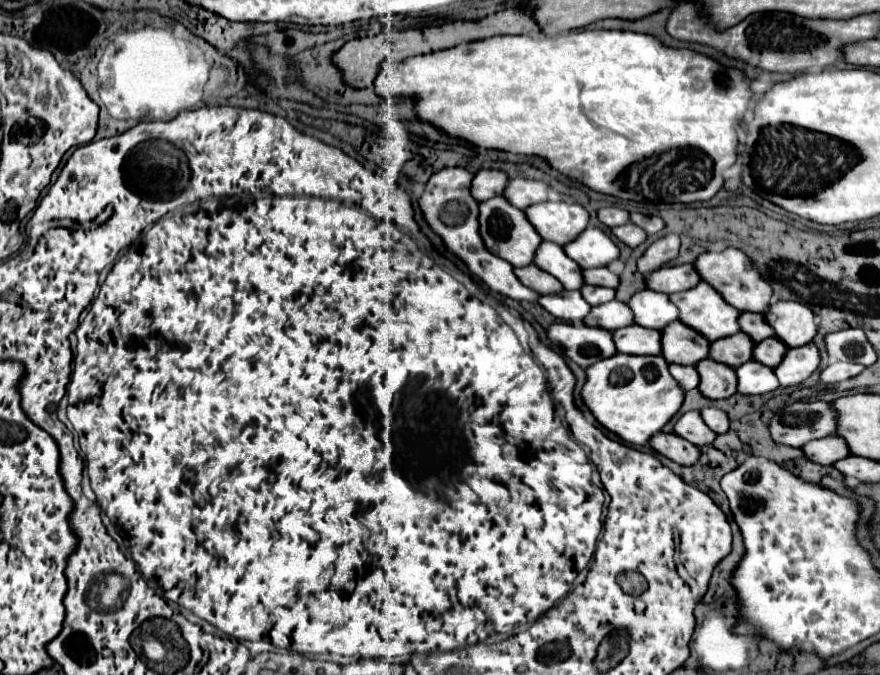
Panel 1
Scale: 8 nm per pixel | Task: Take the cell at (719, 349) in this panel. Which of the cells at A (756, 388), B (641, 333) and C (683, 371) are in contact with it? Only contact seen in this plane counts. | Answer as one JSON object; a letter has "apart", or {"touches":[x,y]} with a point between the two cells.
{"A":{"touches":[742,363]},"B":"apart","C":"apart"}

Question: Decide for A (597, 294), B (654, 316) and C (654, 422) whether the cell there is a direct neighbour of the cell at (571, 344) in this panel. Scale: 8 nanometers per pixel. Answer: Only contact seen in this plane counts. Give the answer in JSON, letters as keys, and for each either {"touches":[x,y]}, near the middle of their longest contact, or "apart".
{"A":"apart","B":"apart","C":{"touches":[600,360]}}

